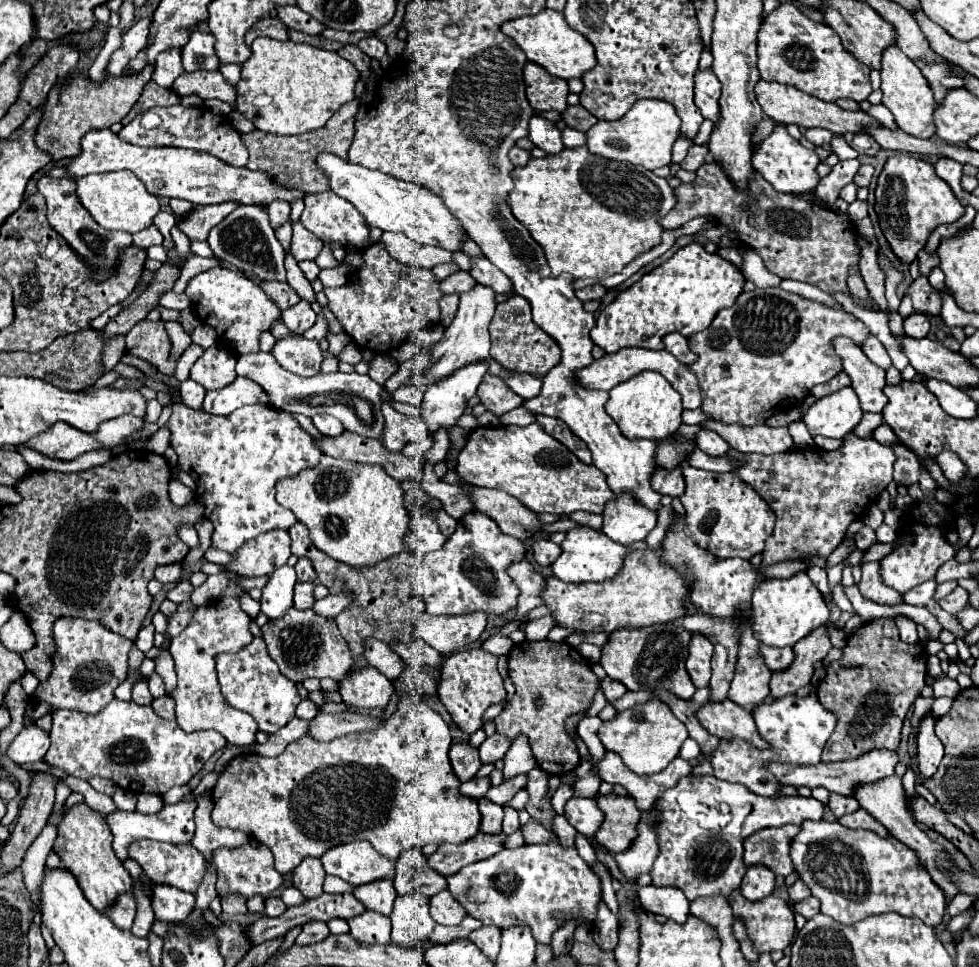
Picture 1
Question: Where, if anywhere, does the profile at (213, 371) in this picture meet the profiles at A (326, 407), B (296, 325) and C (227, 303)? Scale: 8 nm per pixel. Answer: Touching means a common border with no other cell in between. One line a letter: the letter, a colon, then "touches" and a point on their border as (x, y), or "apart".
A: touches (235, 366)
B: apart
C: touches (228, 349)

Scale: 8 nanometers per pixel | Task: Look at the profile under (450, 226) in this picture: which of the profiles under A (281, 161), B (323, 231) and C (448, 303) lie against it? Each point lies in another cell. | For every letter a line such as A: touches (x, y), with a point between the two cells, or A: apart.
A: touches (322, 169)
B: touches (352, 204)
C: apart

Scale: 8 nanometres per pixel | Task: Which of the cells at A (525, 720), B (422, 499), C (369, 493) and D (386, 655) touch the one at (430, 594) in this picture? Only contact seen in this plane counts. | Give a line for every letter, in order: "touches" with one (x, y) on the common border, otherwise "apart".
A: apart
B: touches (440, 547)
C: apart
D: apart

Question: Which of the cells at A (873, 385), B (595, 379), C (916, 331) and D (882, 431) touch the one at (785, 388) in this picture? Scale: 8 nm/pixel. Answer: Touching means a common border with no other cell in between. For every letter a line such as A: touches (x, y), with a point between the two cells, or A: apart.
A: touches (837, 353)
B: touches (698, 384)
C: apart
D: apart

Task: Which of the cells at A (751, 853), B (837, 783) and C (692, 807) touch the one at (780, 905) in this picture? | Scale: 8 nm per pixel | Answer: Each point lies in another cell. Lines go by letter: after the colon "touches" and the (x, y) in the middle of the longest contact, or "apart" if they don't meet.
A: apart
B: apart
C: touches (731, 892)

